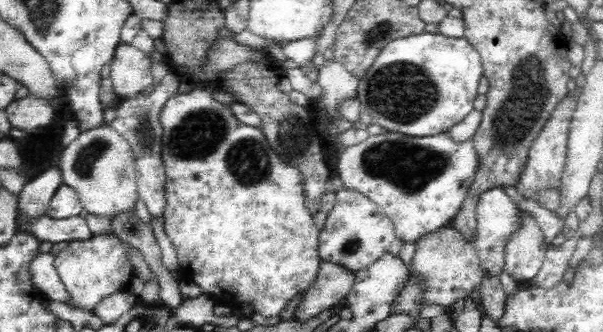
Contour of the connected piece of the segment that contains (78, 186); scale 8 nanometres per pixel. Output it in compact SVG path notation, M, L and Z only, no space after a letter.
M108 123L81 133L70 143L60 157L59 170L63 183L78 194L80 203L88 213L98 217L132 217L138 195L136 168L128 141L116 133Z

